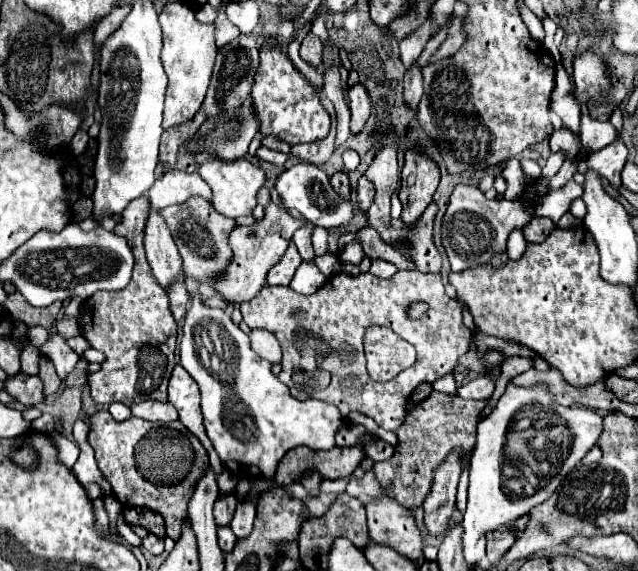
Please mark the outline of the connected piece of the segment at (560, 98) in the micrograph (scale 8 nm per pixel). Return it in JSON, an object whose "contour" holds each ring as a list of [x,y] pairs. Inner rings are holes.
{"contour":[[[557,63],[557,73],[555,73],[555,89],[551,95],[551,109],[561,117],[565,127],[573,131],[575,135],[579,133],[579,123],[581,123],[581,107],[579,101],[573,95],[573,85],[563,69],[561,63]]]}

